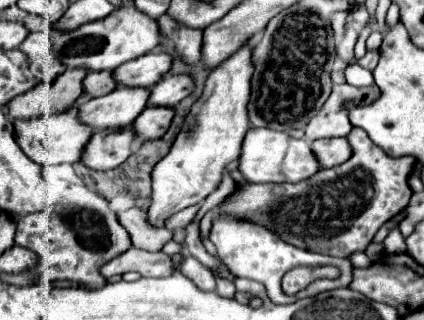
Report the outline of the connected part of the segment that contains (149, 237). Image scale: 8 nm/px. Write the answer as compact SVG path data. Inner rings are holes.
M130 208L118 214L118 220L128 230L132 244L136 248L156 252L156 250L162 250L164 244L172 240L172 232L166 228L152 228L152 224L148 224L148 218L140 208Z

